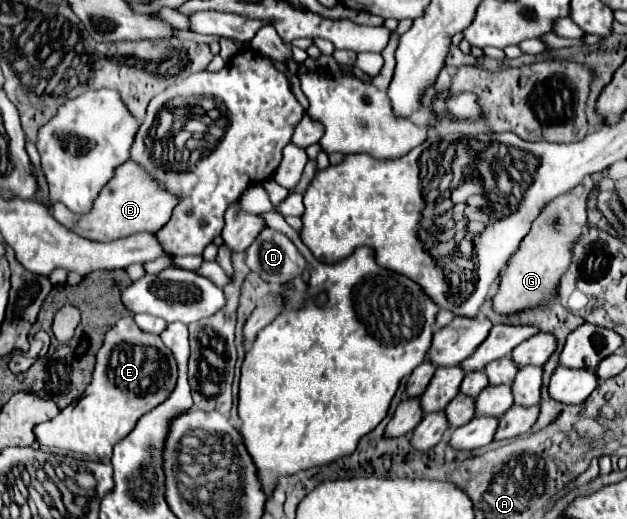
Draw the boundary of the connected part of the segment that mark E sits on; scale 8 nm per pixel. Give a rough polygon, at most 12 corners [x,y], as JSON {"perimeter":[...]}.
{"perimeter":[[120,318],[76,404],[38,424],[42,446],[110,460],[170,396],[176,360]]}

